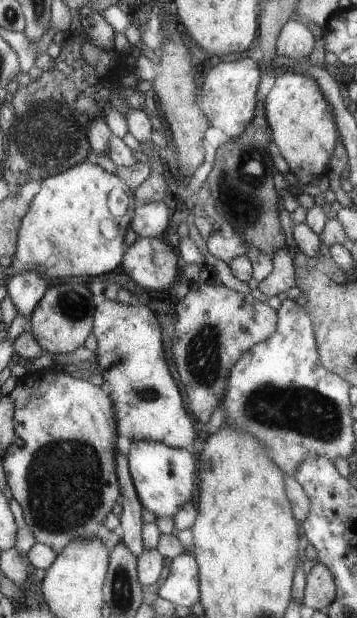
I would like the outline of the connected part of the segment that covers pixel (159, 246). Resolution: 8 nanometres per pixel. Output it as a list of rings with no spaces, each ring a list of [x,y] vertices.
[[[139,237],[126,248],[121,266],[131,280],[147,290],[161,290],[175,282],[175,252],[171,244],[157,237]]]

